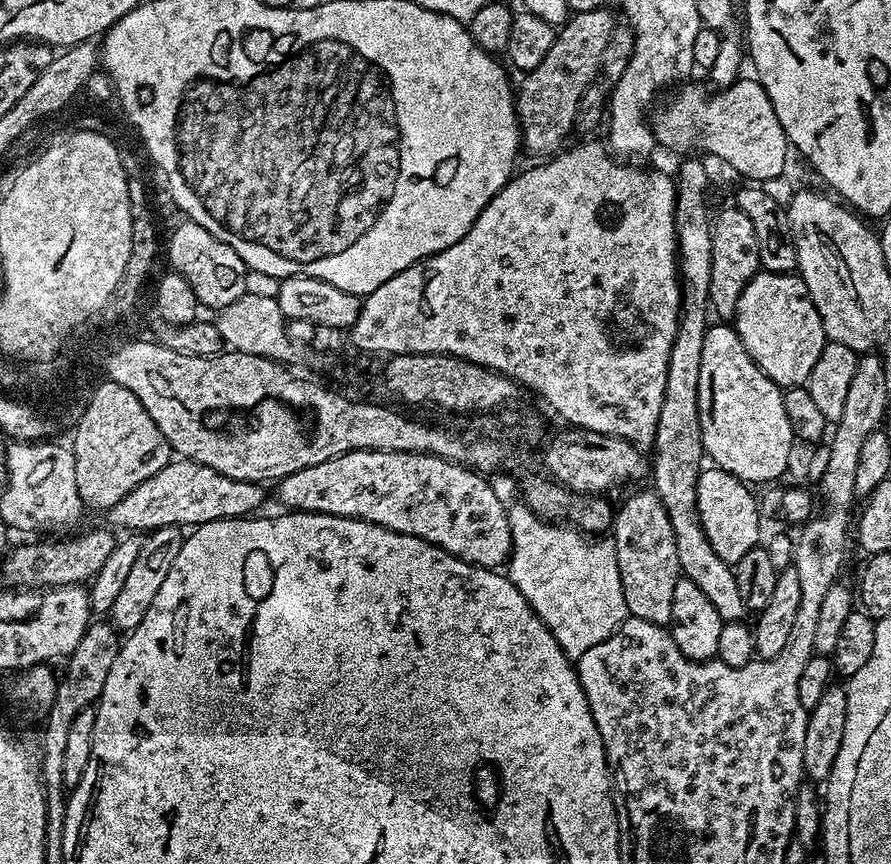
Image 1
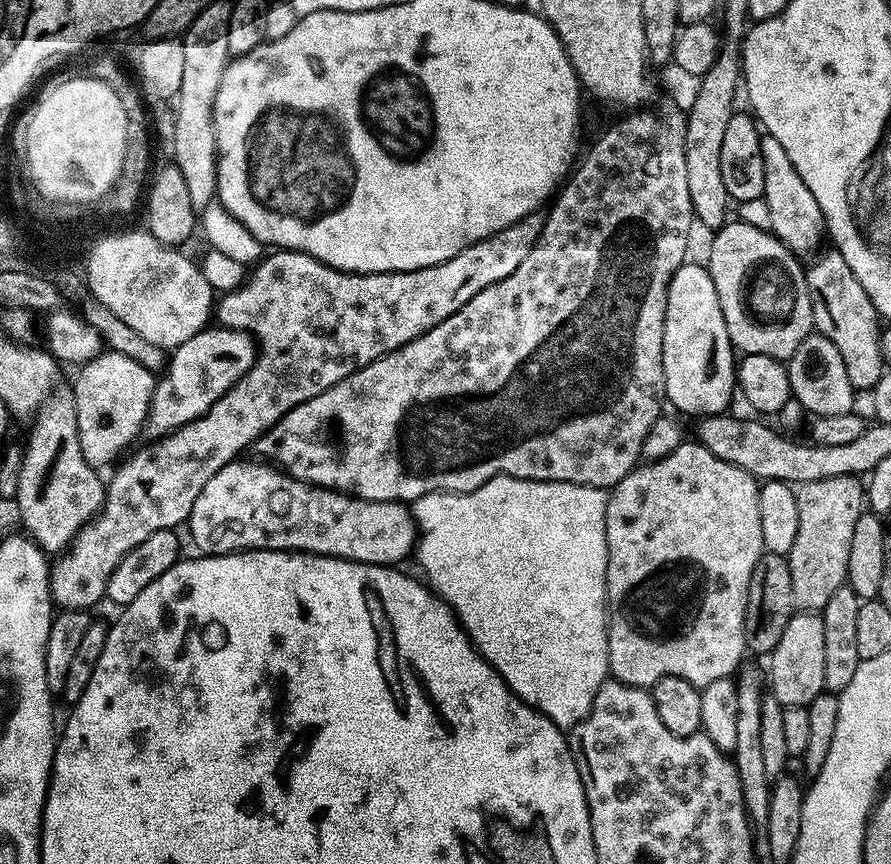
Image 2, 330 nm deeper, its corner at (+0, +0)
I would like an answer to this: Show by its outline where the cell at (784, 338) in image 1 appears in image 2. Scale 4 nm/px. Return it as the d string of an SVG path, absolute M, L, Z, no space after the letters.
M739 218L733 219L731 222L726 222L720 228L715 229L713 236L716 237L713 238L712 245L708 248L706 267L710 278L714 278L714 290L718 290L718 302L722 306L722 314L726 318L726 330L730 334L730 342L733 349L740 354L766 354L770 358L786 362L794 354L794 350L798 350L798 346L802 346L804 339L807 336L813 335L814 332L810 294L808 293L806 278L804 277L806 271L805 265L801 263L796 253L791 252L778 237L772 235L769 229L750 226L746 221Z

